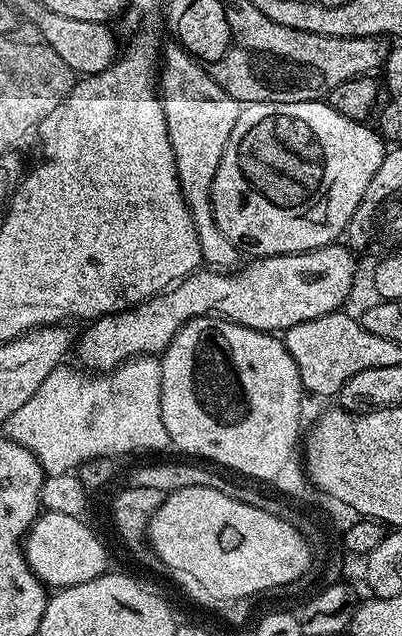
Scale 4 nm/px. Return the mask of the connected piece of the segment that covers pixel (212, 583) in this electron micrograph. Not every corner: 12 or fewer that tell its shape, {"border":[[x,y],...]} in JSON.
{"border":[[216,489],[167,494],[157,562],[207,596],[311,570],[302,532]]}

